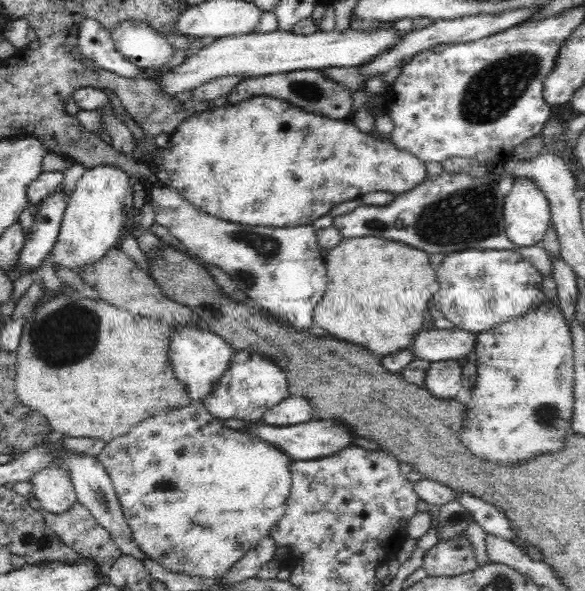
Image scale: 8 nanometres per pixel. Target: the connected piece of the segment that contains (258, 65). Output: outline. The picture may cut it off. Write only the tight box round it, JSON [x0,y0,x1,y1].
[154,28,400,96]

